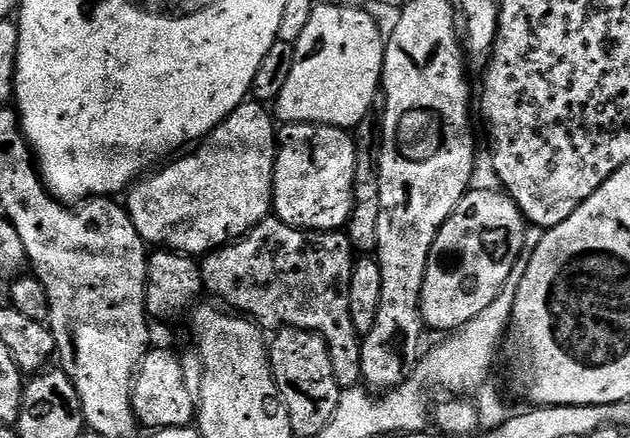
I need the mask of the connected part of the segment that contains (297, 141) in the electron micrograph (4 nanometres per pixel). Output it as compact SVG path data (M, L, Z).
M286 124L278 130L278 155L274 165L273 213L284 224L297 230L321 230L338 232L350 220L354 207L354 177L358 147L355 139L345 130L334 126Z

